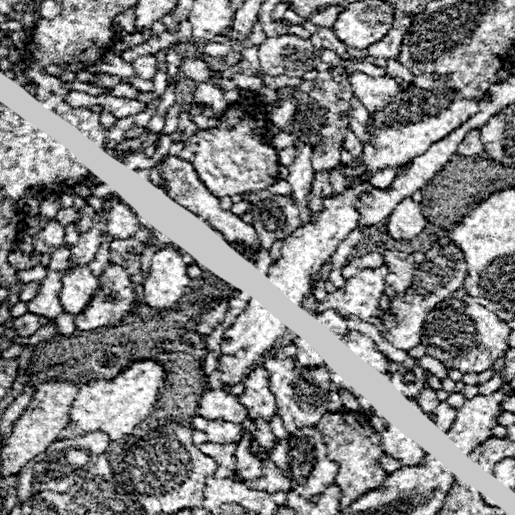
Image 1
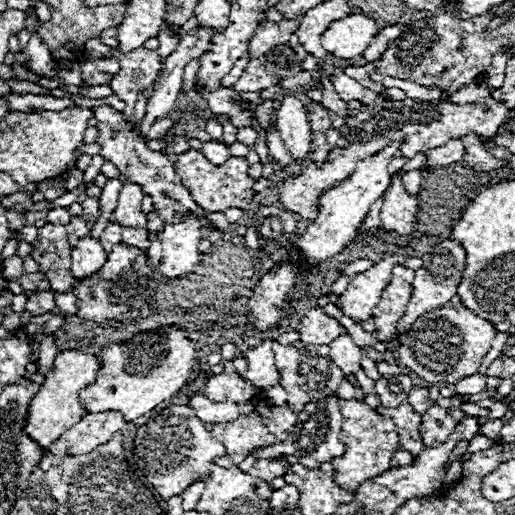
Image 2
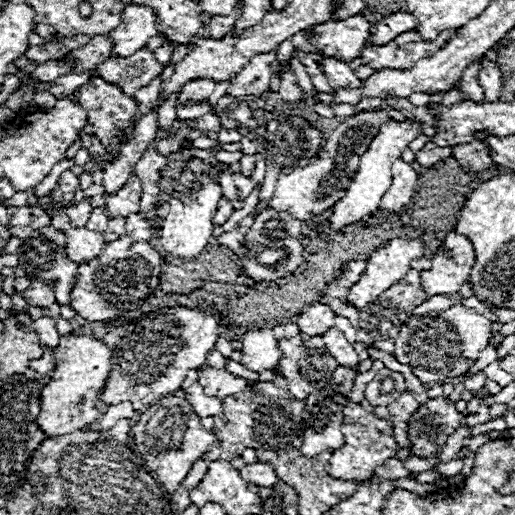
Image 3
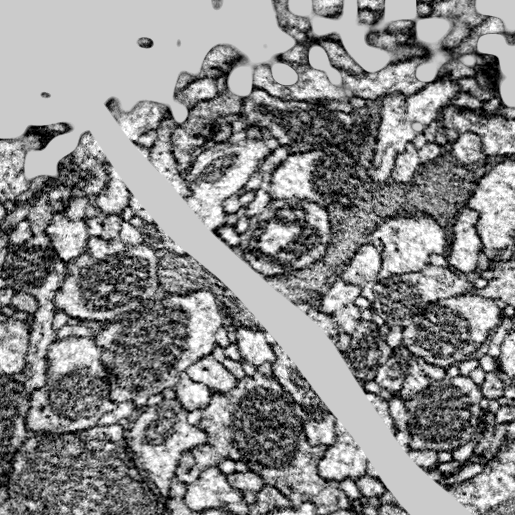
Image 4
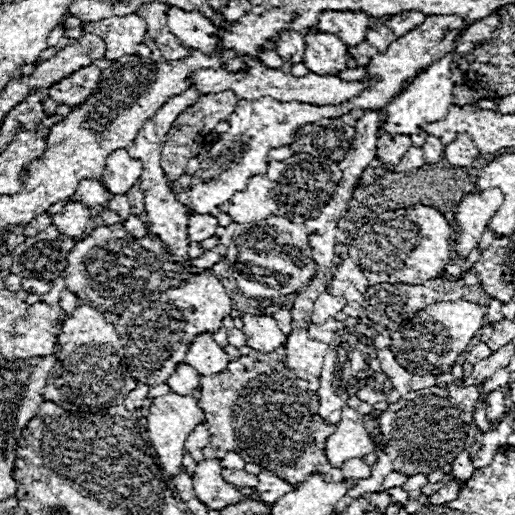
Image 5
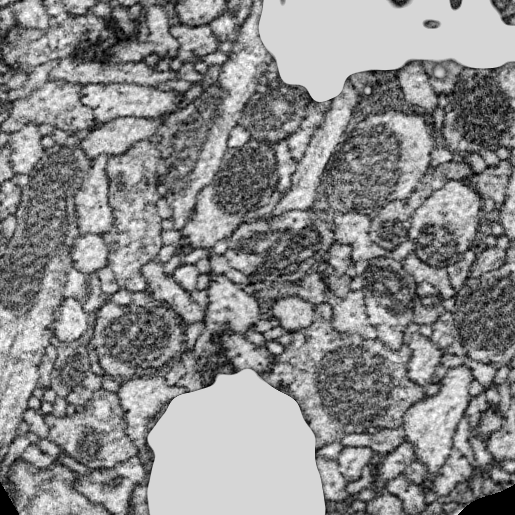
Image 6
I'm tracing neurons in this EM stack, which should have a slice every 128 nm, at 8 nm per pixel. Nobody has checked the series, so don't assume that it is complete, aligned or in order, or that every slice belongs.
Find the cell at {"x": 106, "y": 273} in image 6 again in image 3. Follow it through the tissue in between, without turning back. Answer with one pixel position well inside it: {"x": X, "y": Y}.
{"x": 117, "y": 227}

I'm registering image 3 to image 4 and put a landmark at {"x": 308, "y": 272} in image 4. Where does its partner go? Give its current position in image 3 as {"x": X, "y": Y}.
{"x": 289, "y": 289}

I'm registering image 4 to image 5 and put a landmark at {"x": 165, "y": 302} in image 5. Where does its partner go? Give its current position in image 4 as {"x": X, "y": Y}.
{"x": 163, "y": 304}

